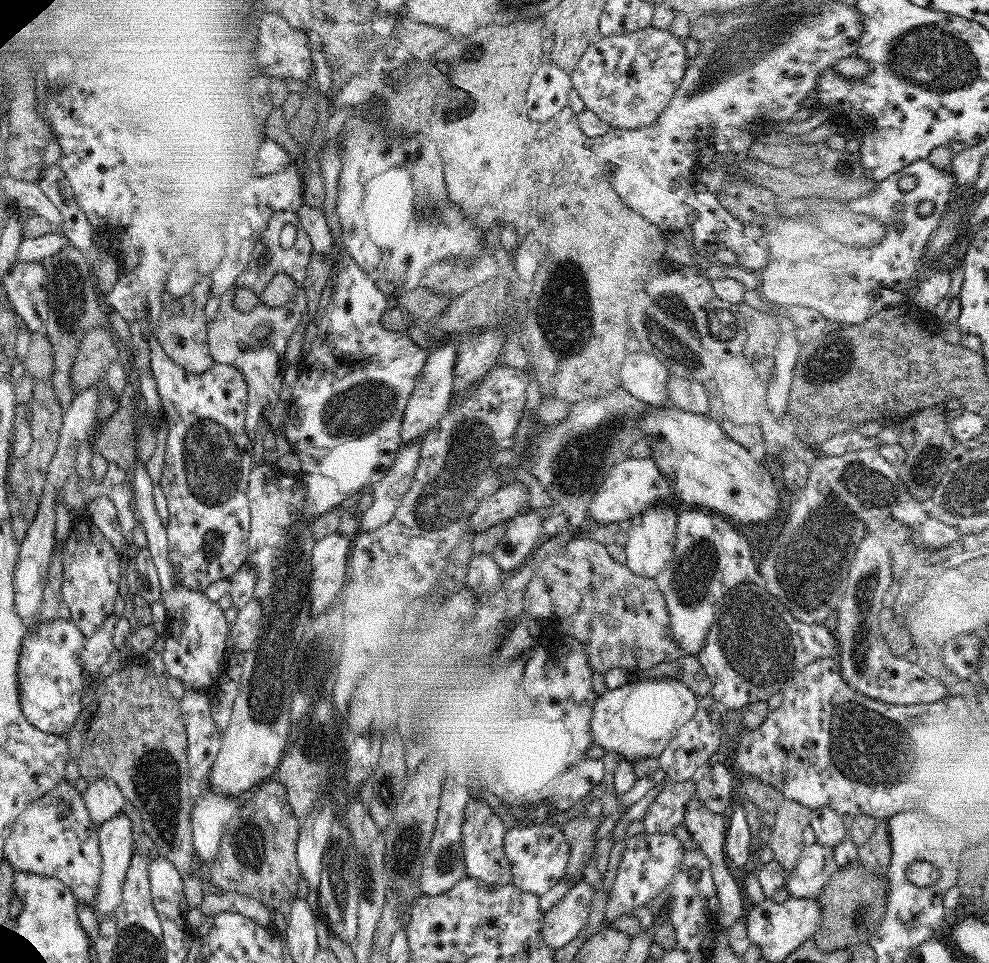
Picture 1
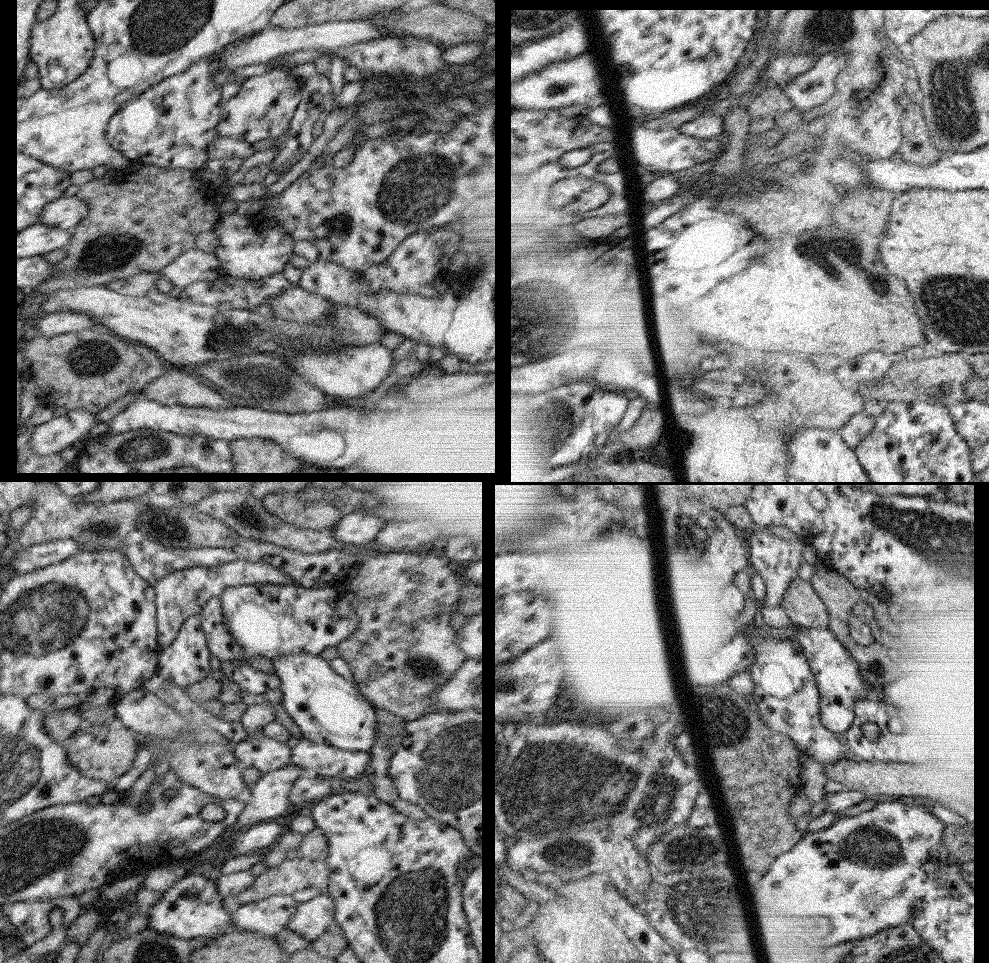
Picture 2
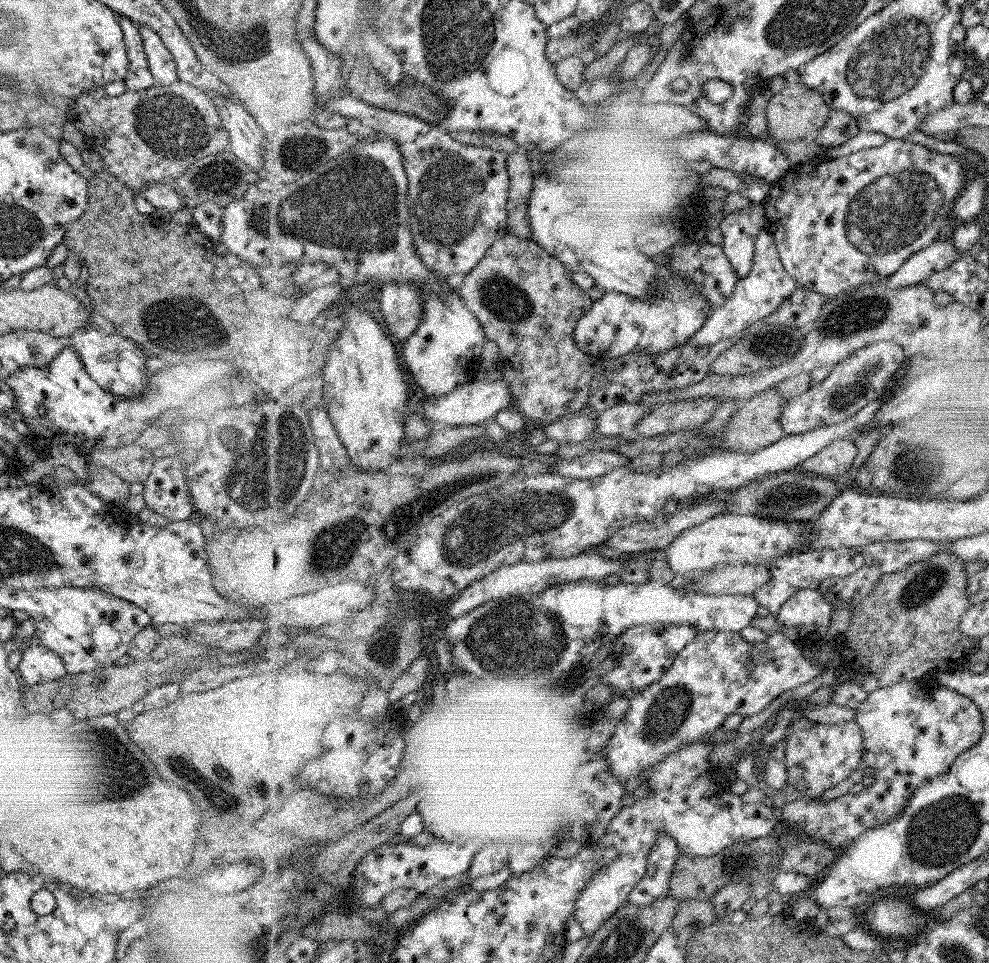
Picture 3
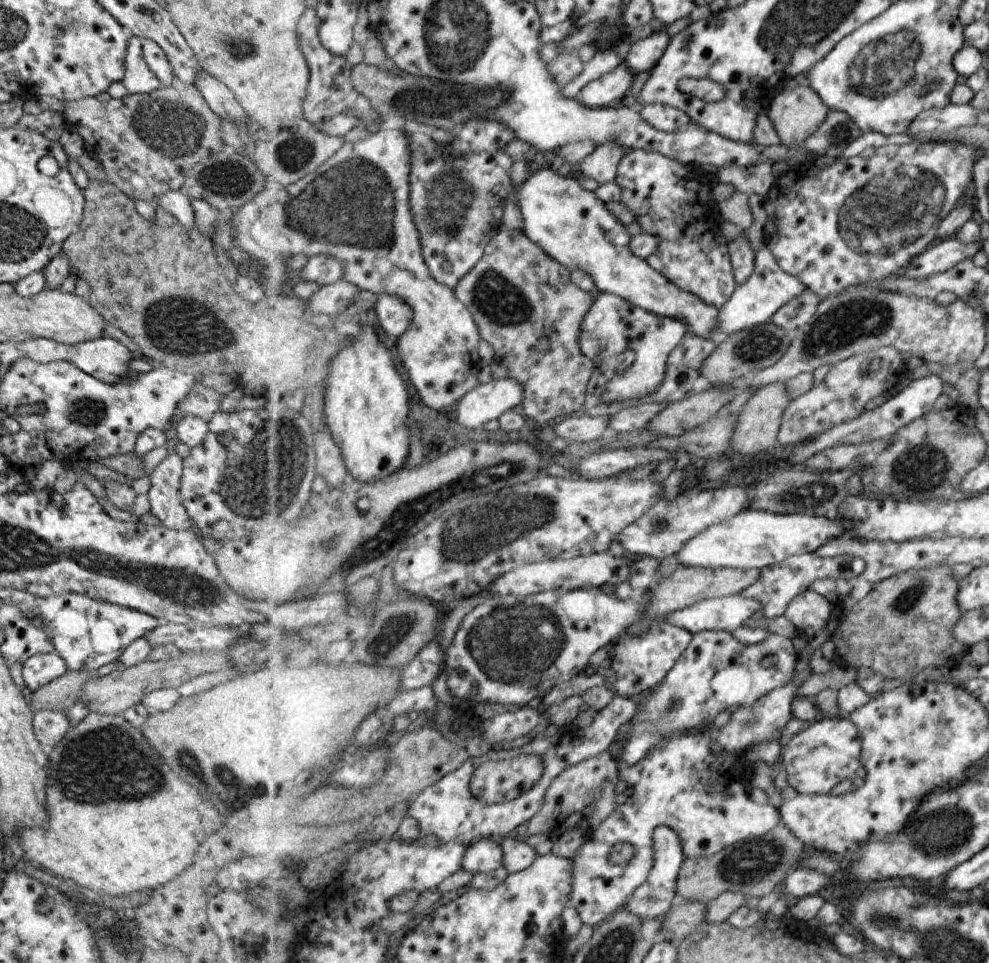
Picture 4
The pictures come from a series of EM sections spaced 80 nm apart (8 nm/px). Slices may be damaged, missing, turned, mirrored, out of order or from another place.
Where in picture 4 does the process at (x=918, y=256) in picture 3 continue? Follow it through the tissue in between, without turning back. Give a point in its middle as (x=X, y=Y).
(x=943, y=255)

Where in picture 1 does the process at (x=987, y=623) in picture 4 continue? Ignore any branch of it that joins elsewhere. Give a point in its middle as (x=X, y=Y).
(x=102, y=799)

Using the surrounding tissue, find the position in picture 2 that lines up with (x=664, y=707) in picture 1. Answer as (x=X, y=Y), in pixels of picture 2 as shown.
(x=341, y=718)

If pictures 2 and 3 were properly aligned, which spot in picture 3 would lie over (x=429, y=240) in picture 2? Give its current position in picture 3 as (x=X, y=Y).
(x=644, y=673)

